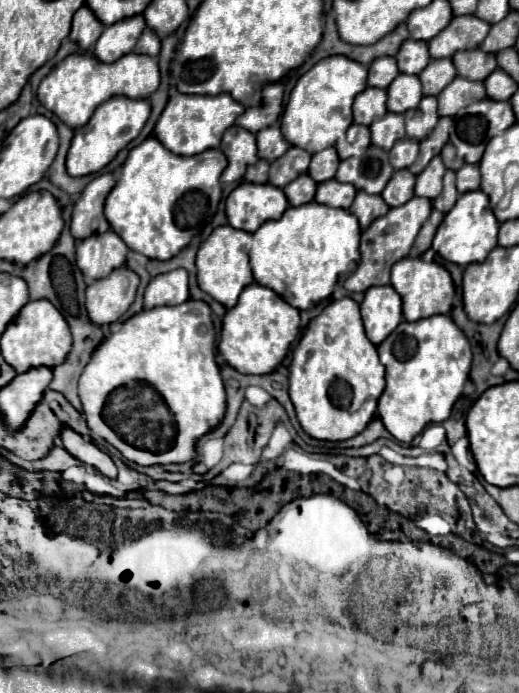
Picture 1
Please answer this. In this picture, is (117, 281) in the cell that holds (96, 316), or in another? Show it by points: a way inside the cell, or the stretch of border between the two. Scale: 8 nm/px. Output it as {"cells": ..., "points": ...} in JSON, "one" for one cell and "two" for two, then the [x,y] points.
{"cells":"one","points":[[105,299]]}

